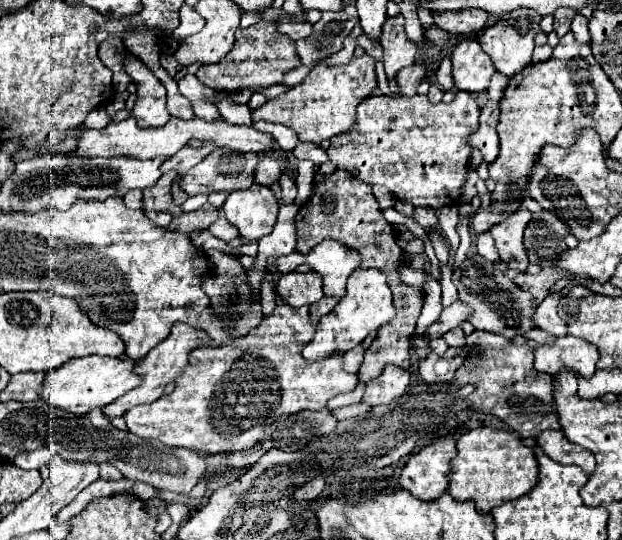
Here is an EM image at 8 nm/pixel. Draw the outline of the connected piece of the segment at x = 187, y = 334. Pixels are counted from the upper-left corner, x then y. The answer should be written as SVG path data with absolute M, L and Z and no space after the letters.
M175 323L173 329L171 329L171 335L169 335L163 343L159 343L143 361L135 363L135 371L137 371L139 375L143 375L143 383L141 383L139 387L131 389L129 393L125 393L123 397L119 397L119 401L113 401L111 405L107 405L107 407L103 409L103 413L111 419L111 417L117 417L117 415L123 415L125 411L129 411L129 409L135 407L135 405L151 403L151 401L159 399L159 397L163 395L165 385L177 381L177 377L183 375L183 369L187 367L187 361L189 361L189 353L191 353L197 345L203 345L203 343L209 343L209 341L197 337L195 329L191 329L189 325L179 325L179 323Z

